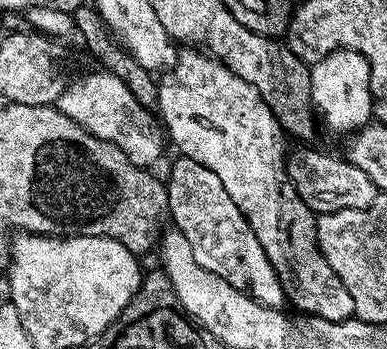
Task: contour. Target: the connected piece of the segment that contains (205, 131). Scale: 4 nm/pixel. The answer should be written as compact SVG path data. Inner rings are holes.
M202 49L179 50L174 66L159 79L162 80L158 83L156 111L169 142L171 139L182 150L179 152L185 158L200 161L200 165L212 169L212 173L220 177L220 185L224 185L228 197L236 201L240 213L244 213L244 217L250 222L252 233L256 233L256 241L260 241L272 269L278 275L287 300L291 304L294 302L299 307L299 312L328 321L355 318L352 293L344 289L344 281L340 281L340 277L332 273L332 265L328 265L318 248L315 212L310 204L296 193L286 172L287 136L272 109L268 109L268 105L263 101L260 92L248 85L248 81L236 77L232 69L228 69Z

